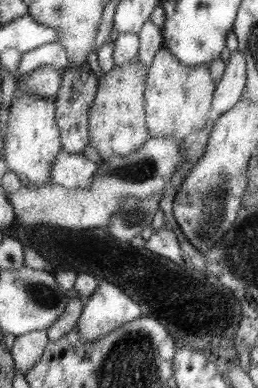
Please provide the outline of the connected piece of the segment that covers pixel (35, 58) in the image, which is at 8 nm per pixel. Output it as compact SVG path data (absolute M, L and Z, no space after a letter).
M59 42L43 44L35 50L22 53L19 63L19 77L21 75L30 74L37 68L43 66L53 66L57 71L66 71L69 64L69 57L63 46Z

